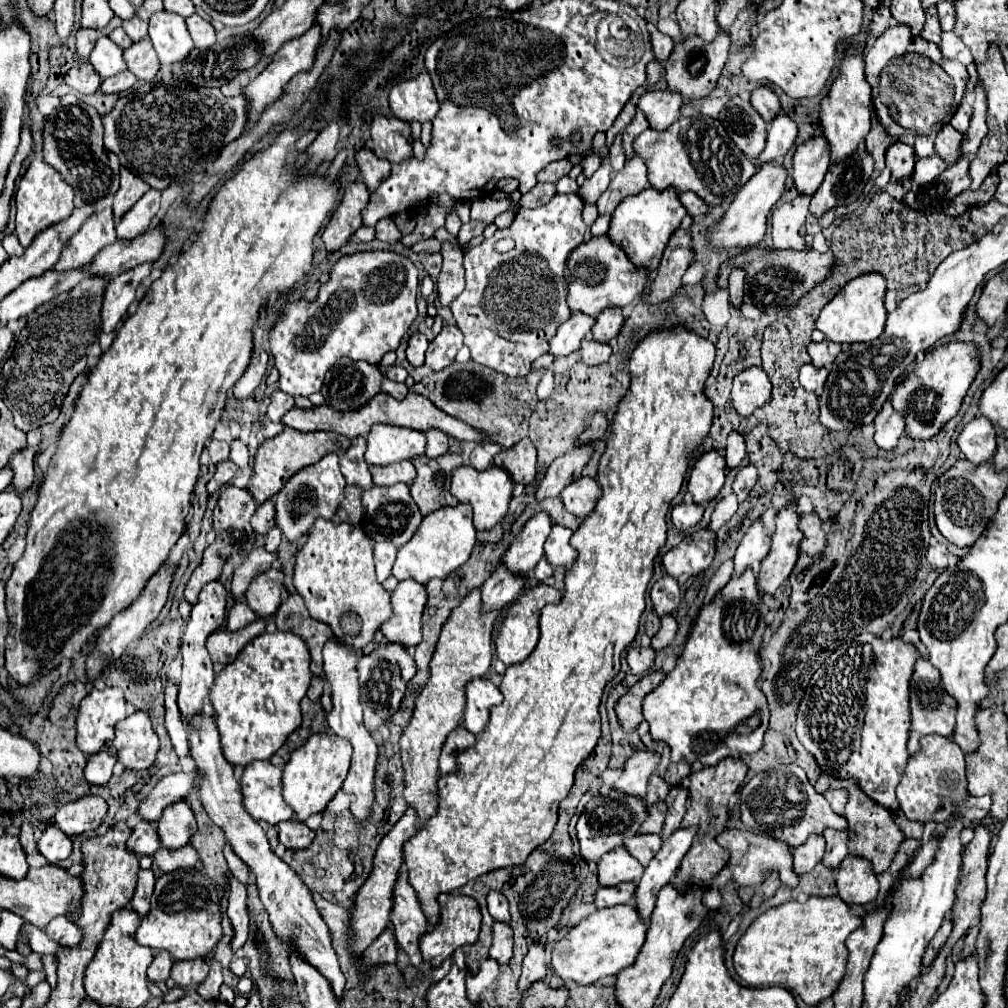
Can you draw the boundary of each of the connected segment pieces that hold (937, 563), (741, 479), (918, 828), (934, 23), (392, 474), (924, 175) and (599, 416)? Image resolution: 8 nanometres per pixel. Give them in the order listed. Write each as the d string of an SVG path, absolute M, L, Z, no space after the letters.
M936 543L936 545L928 547L926 559L934 569L946 569L948 567L948 549L946 549L946 545Z
M746 465L738 471L738 475L734 479L734 485L732 485L734 493L738 495L738 503L742 503L748 497L750 489L756 485L756 481L758 481L758 471L756 471L754 465Z
M898 809L896 811L896 823L898 827L904 831L906 837L912 837L912 839L922 839L922 831L924 831L924 825L922 823L914 823L914 821L908 821L902 811Z
M930 7L926 11L926 25L924 25L920 37L926 39L926 41L932 41L936 45L940 45L940 35L942 35L942 29L940 29L940 21L938 21L936 7Z
M412 461L406 463L392 463L392 465L384 465L384 467L370 467L372 473L372 481L374 485L396 485L396 483L412 483L416 469L412 465Z
M932 155L930 159L918 159L912 181L918 185L926 185L926 183L934 181L942 171L946 171L946 163L942 159L938 159L938 155Z
M596 413L596 415L592 417L590 427L588 427L580 437L578 437L578 445L590 445L590 443L598 441L598 439L604 435L606 427L608 427L606 415L604 415L604 413Z

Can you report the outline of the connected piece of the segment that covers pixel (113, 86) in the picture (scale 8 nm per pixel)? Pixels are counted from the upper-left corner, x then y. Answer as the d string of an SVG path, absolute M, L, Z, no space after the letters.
M124 71L122 75L116 75L114 79L104 79L100 91L102 91L104 95L110 95L110 93L122 93L122 91L130 89L134 83L136 83L134 75L132 75L130 71Z

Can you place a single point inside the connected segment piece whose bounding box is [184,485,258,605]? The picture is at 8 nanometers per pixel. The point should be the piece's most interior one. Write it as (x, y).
(234, 534)

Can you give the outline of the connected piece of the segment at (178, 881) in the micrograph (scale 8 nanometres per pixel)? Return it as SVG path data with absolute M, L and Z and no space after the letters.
M178 869L172 873L162 873L156 879L156 889L152 893L152 909L142 919L142 925L136 931L136 941L140 945L158 949L152 965L148 967L148 979L152 983L166 981L170 977L174 959L176 961L202 959L210 951L214 951L222 937L220 921L222 921L222 913L220 913L218 889L204 873L194 869Z

